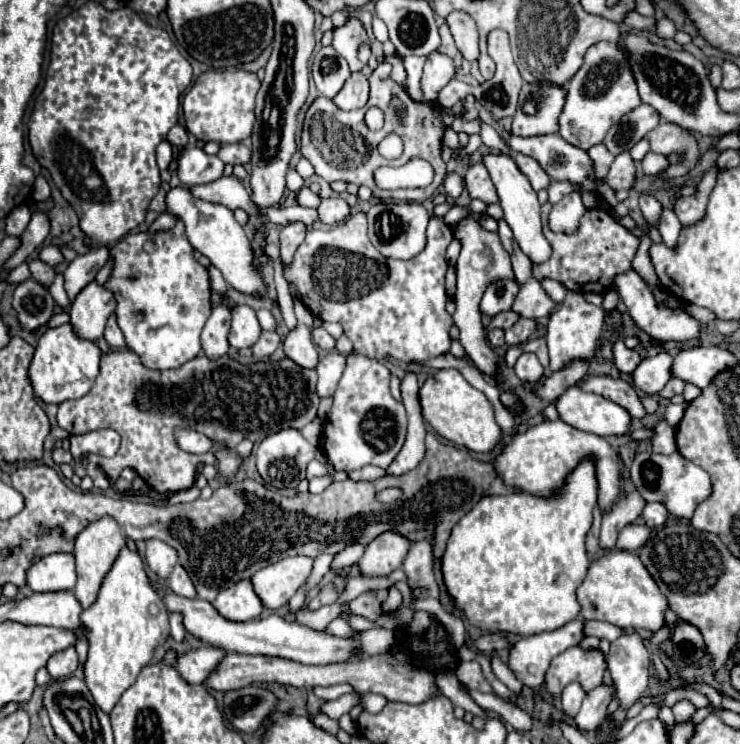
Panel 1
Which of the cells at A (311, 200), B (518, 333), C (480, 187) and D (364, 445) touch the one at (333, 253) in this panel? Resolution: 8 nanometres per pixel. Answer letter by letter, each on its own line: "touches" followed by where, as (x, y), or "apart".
A: apart
B: apart
C: apart
D: touches (368, 356)

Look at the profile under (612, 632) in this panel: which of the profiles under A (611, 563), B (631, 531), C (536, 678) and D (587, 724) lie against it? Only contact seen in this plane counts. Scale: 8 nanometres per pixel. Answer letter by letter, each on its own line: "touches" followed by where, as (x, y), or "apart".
A: touches (607, 621)
B: apart
C: touches (581, 629)
D: apart

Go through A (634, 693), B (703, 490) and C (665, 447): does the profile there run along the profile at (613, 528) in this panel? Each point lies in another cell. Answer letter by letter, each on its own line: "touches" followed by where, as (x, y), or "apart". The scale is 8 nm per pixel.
A: apart
B: touches (641, 496)
C: apart

